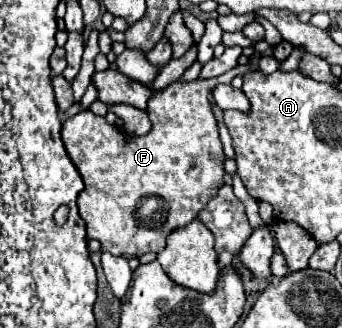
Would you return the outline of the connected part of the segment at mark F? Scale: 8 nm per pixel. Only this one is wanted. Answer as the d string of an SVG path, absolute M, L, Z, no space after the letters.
M256 52L250 58L249 64L238 65L219 77L194 81L179 79L173 81L169 87L161 89L159 93L155 93L149 101L147 113L153 123L153 129L143 137L119 133L119 129L108 123L105 117L93 115L91 111L77 113L63 123L61 137L65 149L85 183L85 189L77 197L79 213L87 223L87 237L97 239L101 243L101 251L121 255L125 259L141 257L149 251L159 253L165 247L167 235L191 223L197 217L197 213L209 203L209 199L219 191L225 175L223 169L225 155L219 141L217 121L211 111L209 91L218 84L230 84L237 75L257 70L260 58L260 54Z

